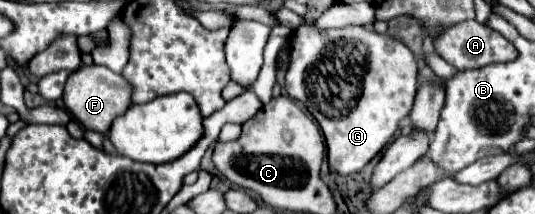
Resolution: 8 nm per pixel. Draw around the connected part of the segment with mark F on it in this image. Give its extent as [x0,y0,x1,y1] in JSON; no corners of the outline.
[64,66,132,134]

